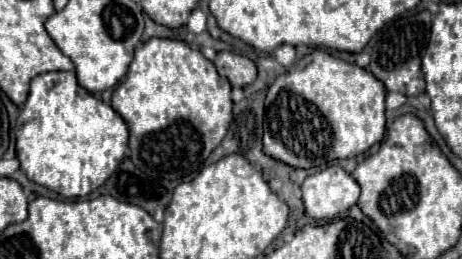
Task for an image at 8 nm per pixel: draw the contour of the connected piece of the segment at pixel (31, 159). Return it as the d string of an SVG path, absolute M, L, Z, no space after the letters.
M71 71L37 75L31 81L29 99L17 123L21 123L17 129L21 169L31 181L63 197L85 197L101 187L127 153L129 129L123 117L111 105L85 91Z

